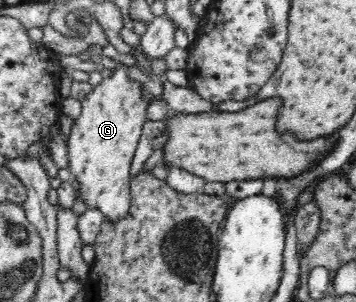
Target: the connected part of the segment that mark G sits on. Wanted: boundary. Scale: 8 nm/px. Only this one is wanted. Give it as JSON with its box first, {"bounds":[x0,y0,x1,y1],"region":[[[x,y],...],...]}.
{"bounds":[67,63,148,223],"region":[[[119,63],[110,77],[102,78],[97,86],[82,97],[81,113],[67,137],[68,170],[78,181],[79,195],[88,208],[98,208],[103,219],[111,223],[128,215],[130,205],[130,169],[139,143],[144,122],[148,121],[148,101],[142,96],[142,82],[128,76],[128,66]]]}

